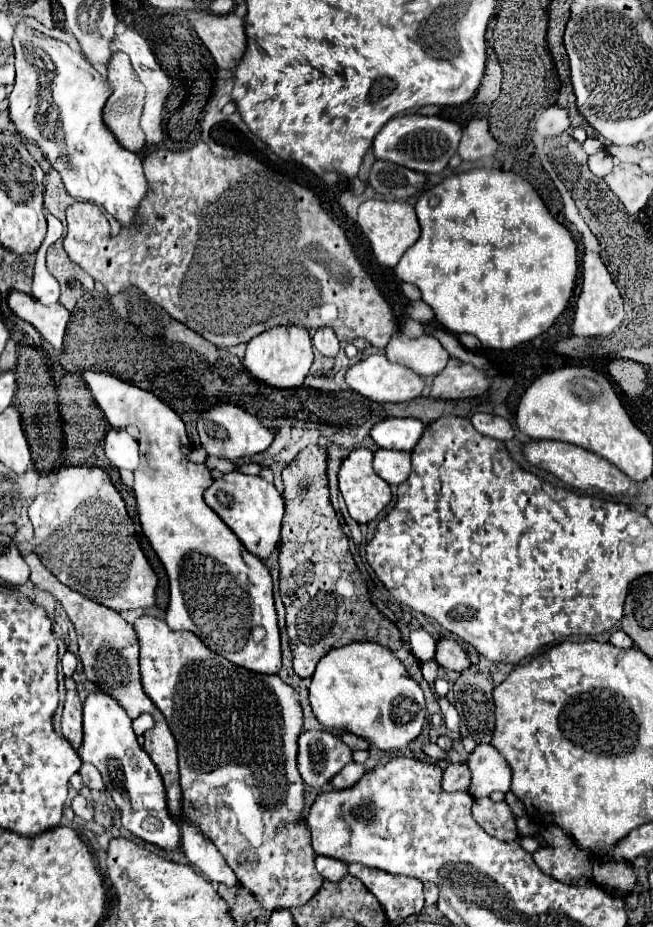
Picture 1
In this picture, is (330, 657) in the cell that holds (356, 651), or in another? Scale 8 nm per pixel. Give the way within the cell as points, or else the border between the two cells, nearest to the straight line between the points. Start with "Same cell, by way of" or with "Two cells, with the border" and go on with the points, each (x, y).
Same cell, by way of (343, 657)

